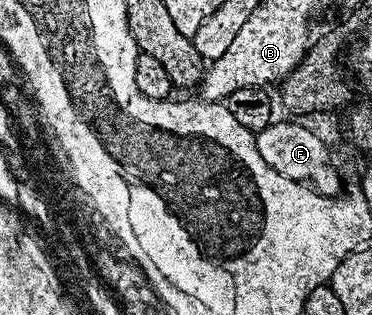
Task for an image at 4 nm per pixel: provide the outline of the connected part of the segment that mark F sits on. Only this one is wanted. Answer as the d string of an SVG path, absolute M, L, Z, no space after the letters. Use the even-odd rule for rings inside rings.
M279 119L270 123L267 129L259 131L256 136L259 155L271 169L289 180L309 184L320 195L335 197L340 194L341 175L333 163L328 147L313 130L301 123Z

